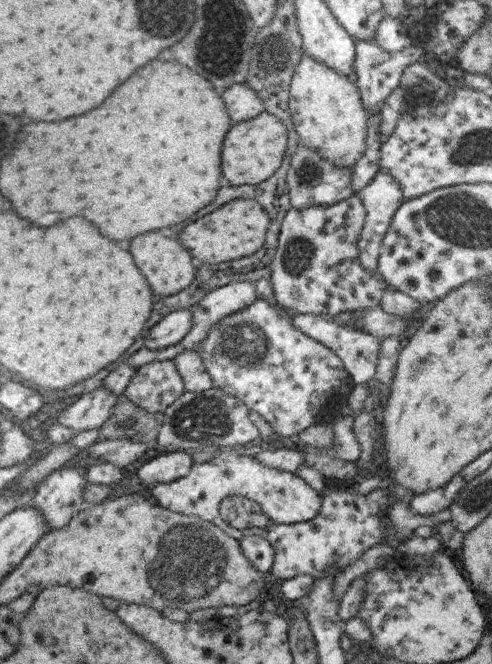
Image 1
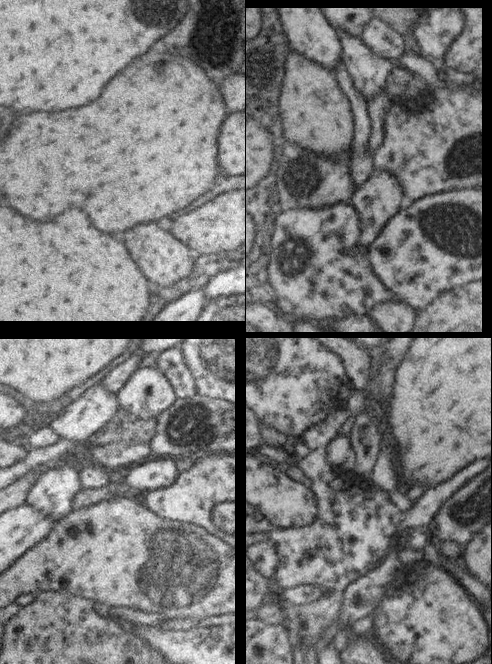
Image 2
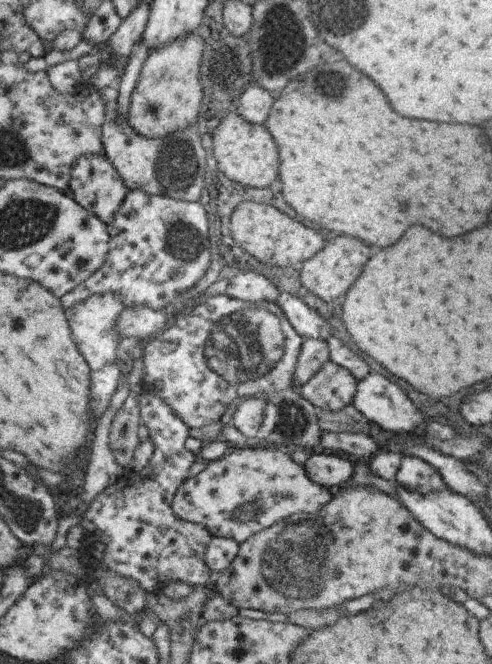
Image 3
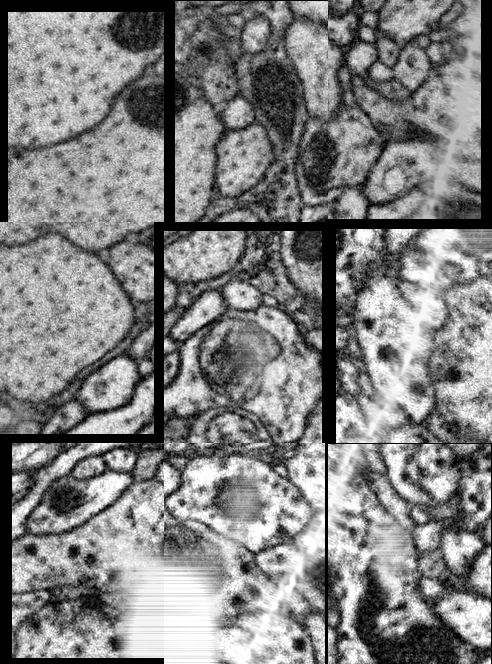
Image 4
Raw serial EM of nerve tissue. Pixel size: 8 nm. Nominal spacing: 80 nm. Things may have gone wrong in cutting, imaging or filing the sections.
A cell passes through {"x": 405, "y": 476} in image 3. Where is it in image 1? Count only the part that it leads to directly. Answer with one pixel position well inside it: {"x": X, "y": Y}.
{"x": 60, "y": 495}

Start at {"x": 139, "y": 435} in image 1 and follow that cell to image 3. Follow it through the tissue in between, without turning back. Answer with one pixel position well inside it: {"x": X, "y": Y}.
{"x": 348, "y": 421}

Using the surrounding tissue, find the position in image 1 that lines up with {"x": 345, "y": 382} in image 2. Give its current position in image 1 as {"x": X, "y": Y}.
{"x": 347, "y": 377}

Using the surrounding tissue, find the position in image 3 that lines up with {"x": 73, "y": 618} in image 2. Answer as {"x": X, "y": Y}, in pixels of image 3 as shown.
{"x": 407, "y": 612}

